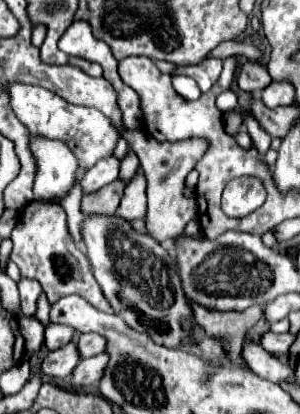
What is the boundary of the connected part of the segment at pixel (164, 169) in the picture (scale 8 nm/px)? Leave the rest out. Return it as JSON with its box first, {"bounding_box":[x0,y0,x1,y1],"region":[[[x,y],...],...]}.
{"bounding_box":[123,129,209,241],"region":[[[141,129],[126,130],[123,137],[133,145],[141,161],[141,167],[145,171],[145,177],[147,177],[147,199],[149,199],[147,231],[157,241],[175,239],[177,235],[183,235],[185,225],[197,217],[198,208],[196,198],[187,198],[183,195],[185,177],[195,169],[201,155],[205,155],[209,141],[207,139],[183,139],[175,143],[158,142],[147,133],[143,133]]]}

